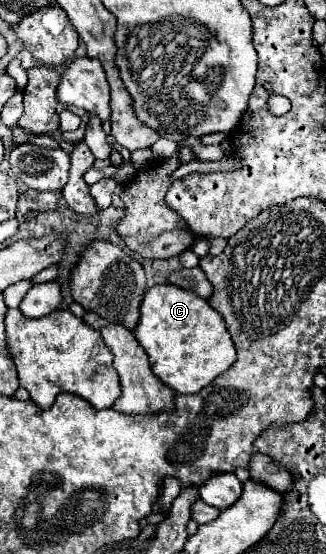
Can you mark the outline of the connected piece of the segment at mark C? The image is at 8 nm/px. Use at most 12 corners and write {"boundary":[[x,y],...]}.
{"boundary":[[169,283],[135,337],[153,373],[199,393],[235,363],[223,317]]}

